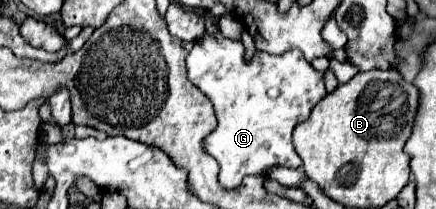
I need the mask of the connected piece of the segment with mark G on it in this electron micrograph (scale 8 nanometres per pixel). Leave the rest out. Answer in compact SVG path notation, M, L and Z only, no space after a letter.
M219 31L213 35L203 35L195 41L193 49L187 55L187 71L189 81L197 85L197 89L213 103L219 125L213 129L213 135L207 135L203 141L205 153L219 161L219 183L225 189L237 189L245 175L265 175L271 167L301 167L301 157L293 149L291 133L297 123L305 121L311 109L327 95L323 73L313 69L309 61L305 61L299 49L289 49L281 55L269 55L257 51L249 61L245 59L245 47L237 39L227 39Z

